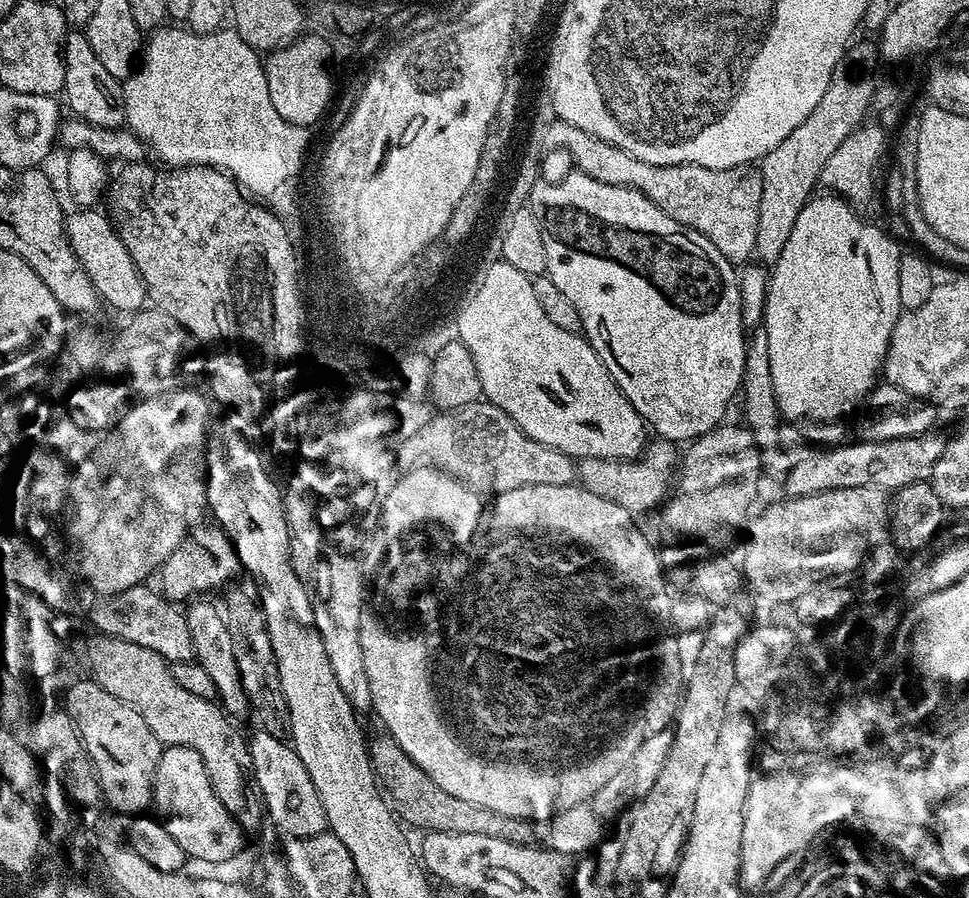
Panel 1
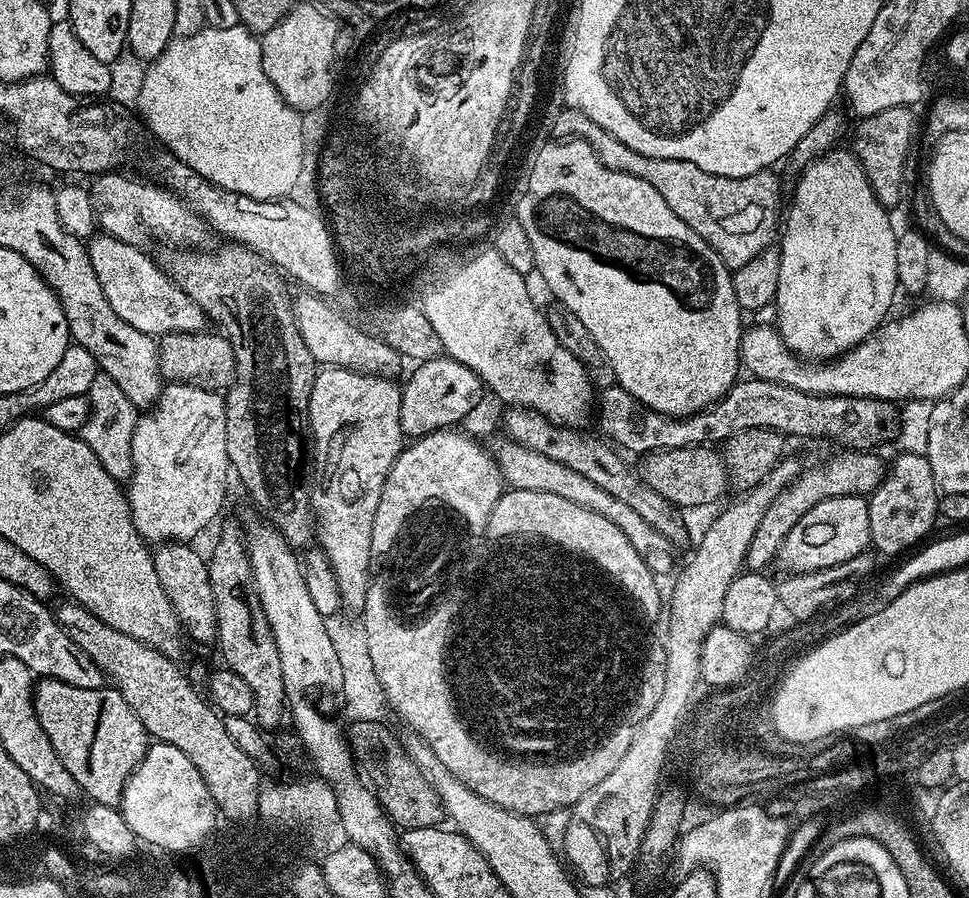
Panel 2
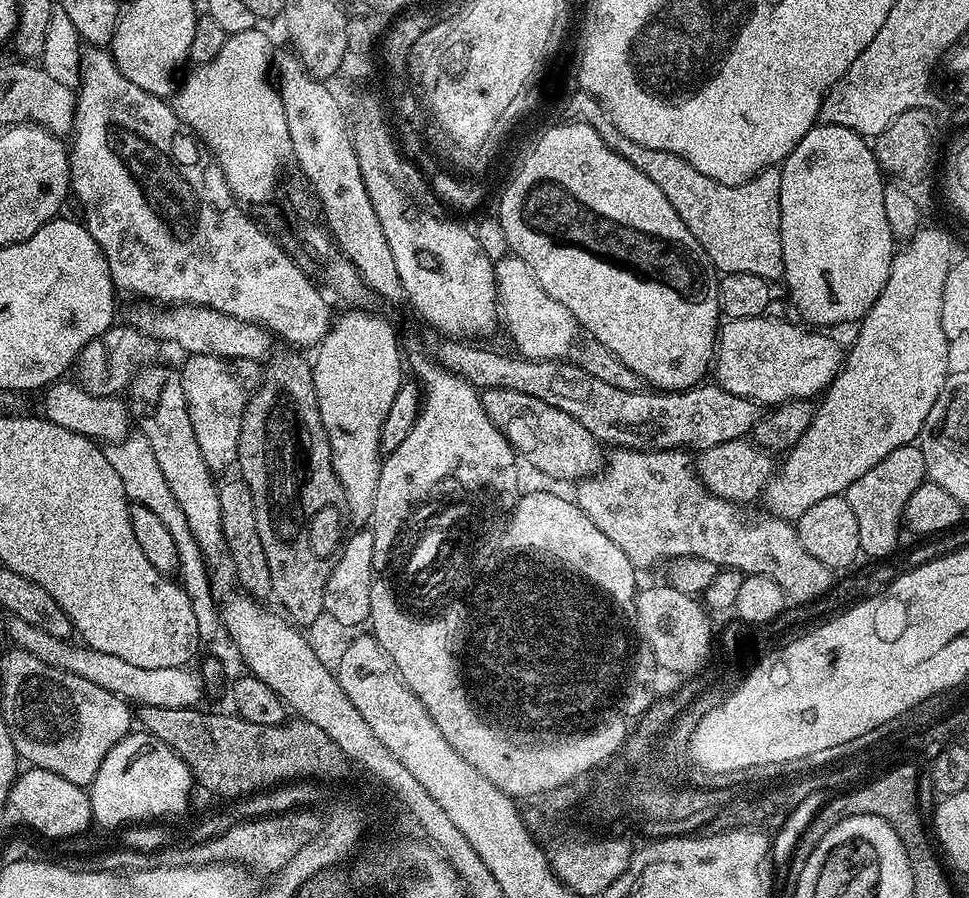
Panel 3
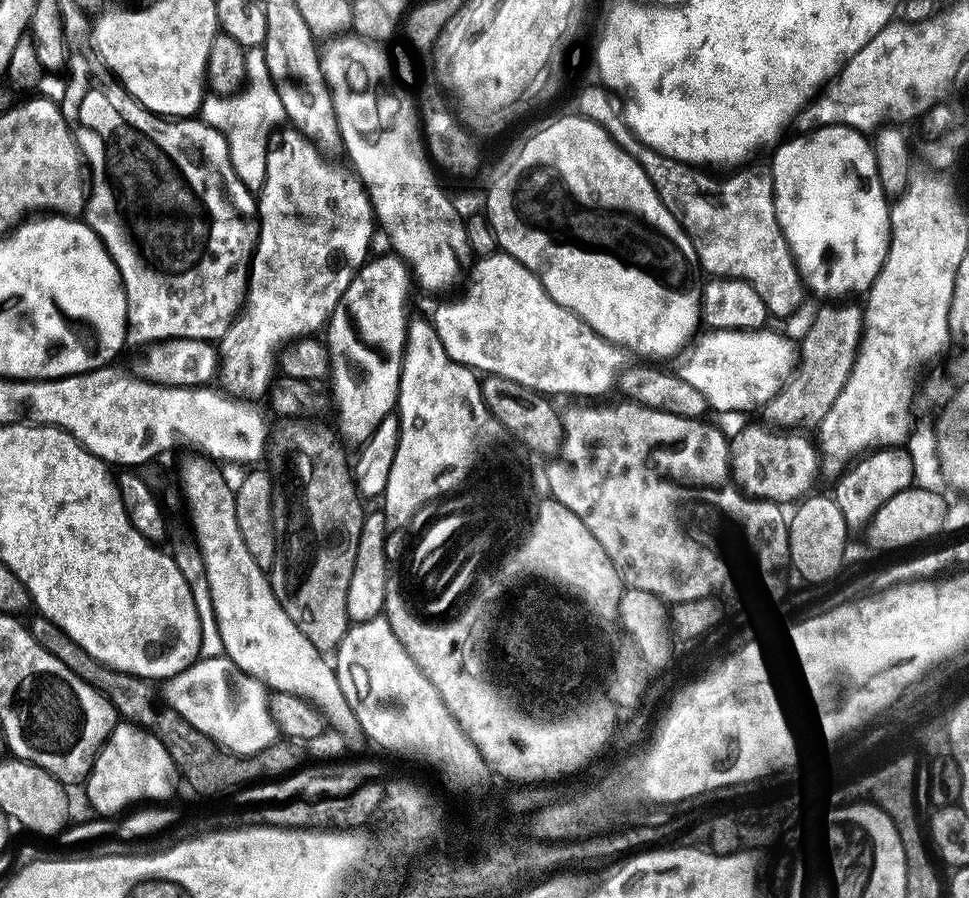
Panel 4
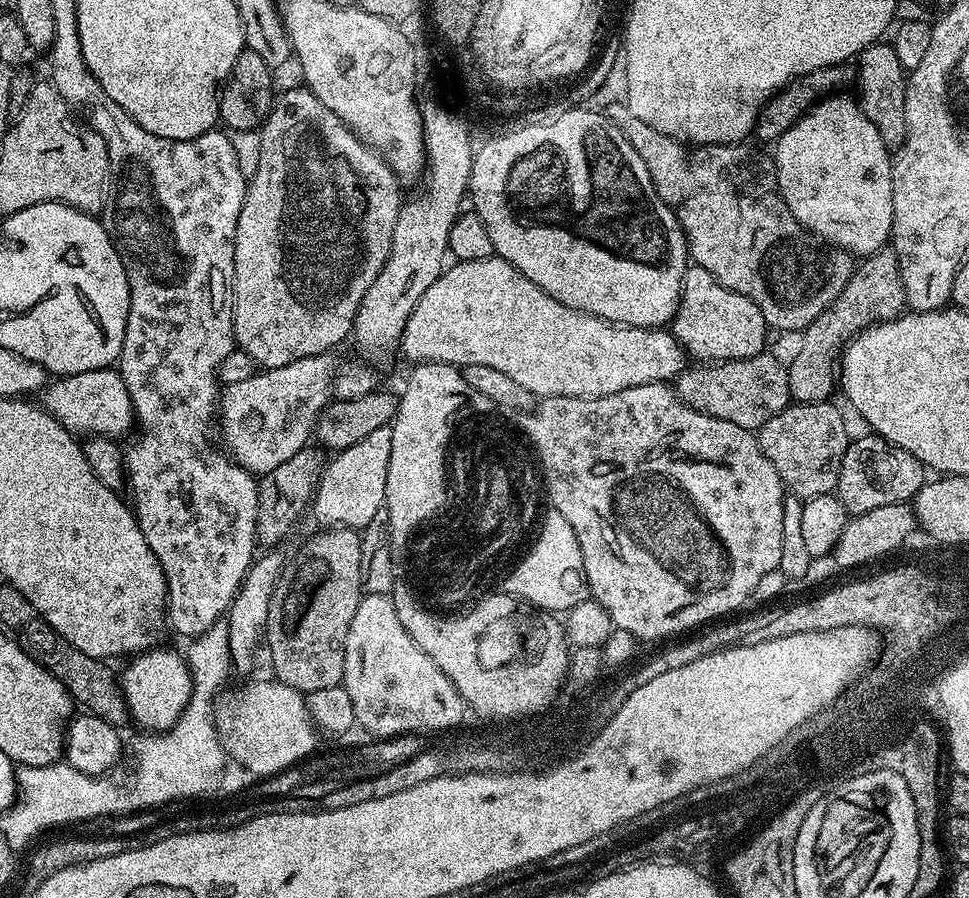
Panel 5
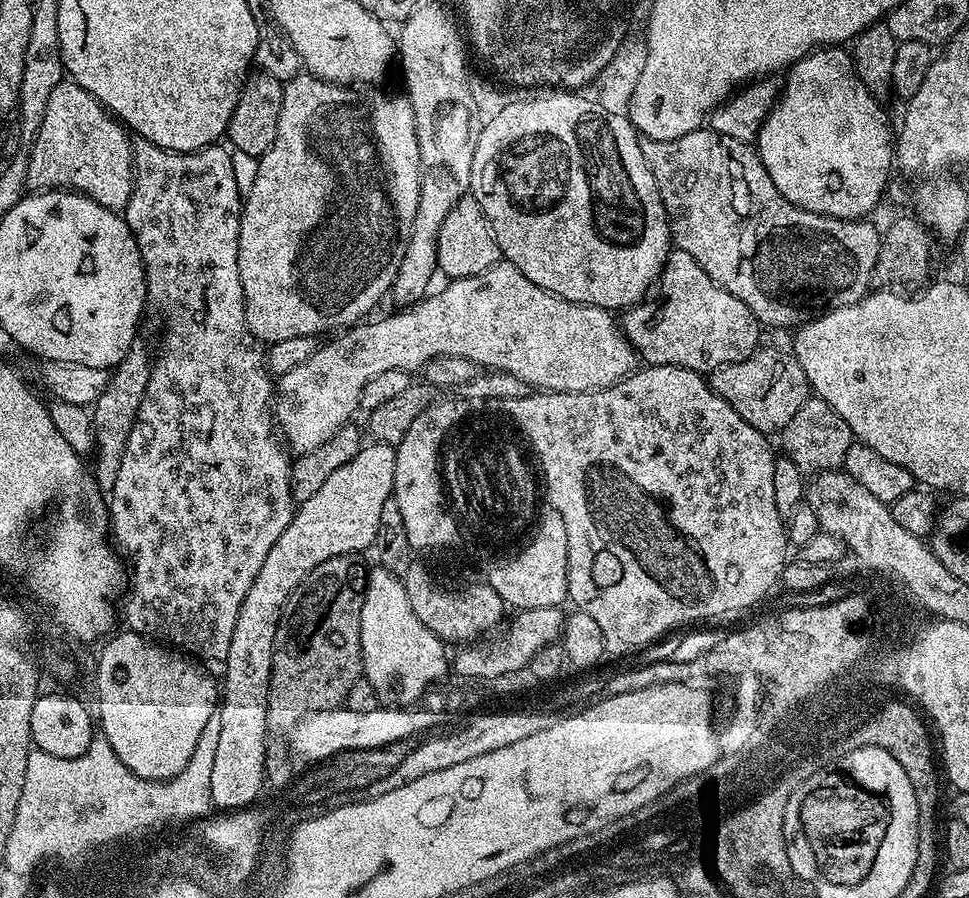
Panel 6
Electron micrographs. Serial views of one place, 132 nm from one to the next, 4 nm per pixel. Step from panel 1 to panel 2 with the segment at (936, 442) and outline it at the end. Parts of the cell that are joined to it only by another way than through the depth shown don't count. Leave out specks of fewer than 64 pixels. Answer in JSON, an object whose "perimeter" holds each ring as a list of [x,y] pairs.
{"perimeter":[[[840,450],[837,456],[816,464],[813,468],[805,467],[800,475],[782,491],[777,494],[774,502],[762,516],[762,522],[758,522],[758,530],[754,530],[754,538],[748,547],[746,568],[749,572],[764,572],[767,564],[779,555],[782,542],[786,542],[786,534],[790,534],[797,522],[818,502],[838,498],[839,496],[867,497],[883,482],[886,475],[886,460],[872,450]]]}

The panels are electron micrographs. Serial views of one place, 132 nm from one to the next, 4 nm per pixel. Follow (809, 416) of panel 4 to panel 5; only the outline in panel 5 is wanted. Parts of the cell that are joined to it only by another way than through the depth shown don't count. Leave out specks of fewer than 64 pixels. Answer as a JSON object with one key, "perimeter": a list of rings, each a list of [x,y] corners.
{"perimeter":[[[891,247],[879,248],[877,252],[863,257],[853,267],[850,282],[842,286],[842,294],[838,294],[838,298],[834,298],[834,302],[830,302],[830,306],[826,306],[826,310],[822,310],[822,314],[818,314],[818,318],[814,318],[814,322],[810,322],[810,326],[806,326],[804,331],[799,333],[800,345],[797,346],[792,361],[787,361],[786,364],[792,400],[802,404],[818,404],[827,401],[831,397],[828,395],[832,391],[835,393],[838,388],[838,357],[845,343],[851,340],[857,332],[863,332],[872,324],[878,324],[882,320],[896,319],[905,311],[905,308],[904,287],[900,277],[898,258]]]}

